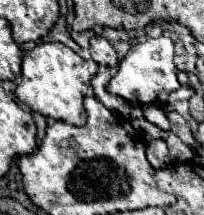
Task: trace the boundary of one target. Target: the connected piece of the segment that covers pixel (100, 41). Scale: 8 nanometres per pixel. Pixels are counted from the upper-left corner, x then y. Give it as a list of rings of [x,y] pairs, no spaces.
[[[92,37],[90,39],[90,49],[92,49],[92,59],[98,65],[108,65],[108,67],[116,67],[118,65],[116,51],[104,37]]]

